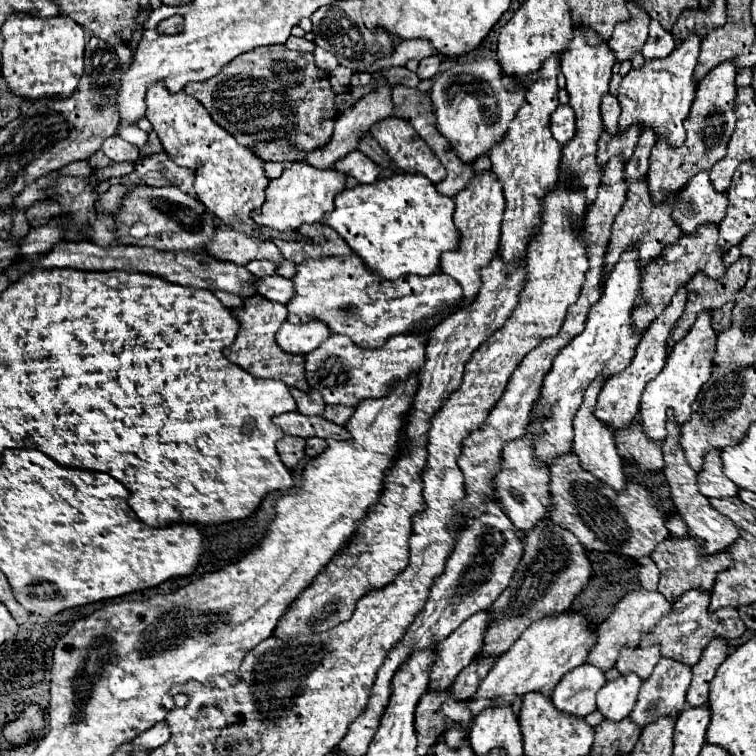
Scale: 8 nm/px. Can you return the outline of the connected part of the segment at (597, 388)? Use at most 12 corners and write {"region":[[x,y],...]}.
{"region":[[603,376],[585,390],[573,418],[581,466],[625,488],[613,430],[595,418]]}

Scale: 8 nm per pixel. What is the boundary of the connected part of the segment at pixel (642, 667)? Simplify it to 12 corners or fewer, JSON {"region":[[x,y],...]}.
{"region":[[657,644],[623,648],[617,658],[621,674],[647,678],[661,658]]}

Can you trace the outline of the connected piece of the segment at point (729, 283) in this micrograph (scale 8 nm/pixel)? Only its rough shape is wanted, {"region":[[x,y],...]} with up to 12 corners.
{"region":[[749,260],[733,262],[721,280],[697,272],[685,286],[687,306],[667,342],[689,332],[701,310],[721,308],[745,286]]}

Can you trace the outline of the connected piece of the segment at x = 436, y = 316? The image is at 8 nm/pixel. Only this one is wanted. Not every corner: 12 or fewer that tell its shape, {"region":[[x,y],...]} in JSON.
{"region":[[357,254],[309,258],[289,322],[361,348],[463,302],[445,272],[385,280]]}

